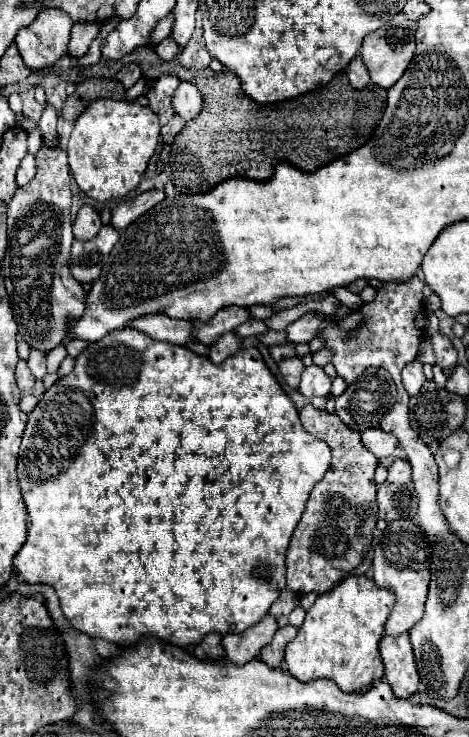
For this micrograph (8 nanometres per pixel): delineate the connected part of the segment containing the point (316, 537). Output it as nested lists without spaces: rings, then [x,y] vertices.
[[[308,404],[300,410],[300,420],[306,432],[328,444],[332,450],[332,466],[324,480],[314,486],[306,512],[288,548],[286,582],[288,590],[298,596],[308,592],[324,594],[332,590],[350,570],[354,570],[364,560],[364,554],[372,544],[372,530],[376,528],[378,520],[378,486],[374,482],[374,472],[380,464],[378,458],[360,442],[360,432],[344,428],[338,416],[328,414],[326,410],[316,410]]]

